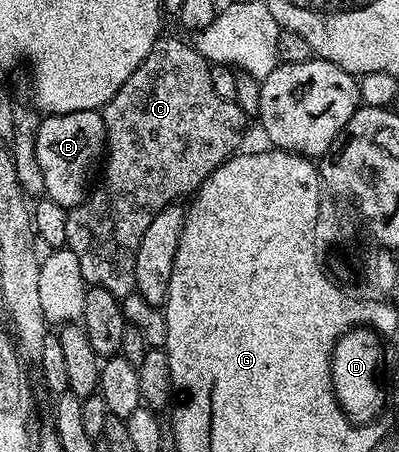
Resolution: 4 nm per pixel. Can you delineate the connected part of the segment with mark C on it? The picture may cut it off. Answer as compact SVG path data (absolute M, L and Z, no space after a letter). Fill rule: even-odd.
M163 35L154 43L148 58L116 90L116 94L101 109L106 127L104 165L106 173L102 185L87 195L82 203L66 213L68 234L65 247L76 254L80 262L80 274L84 274L87 285L108 290L108 294L119 298L136 291L136 250L140 250L140 238L148 230L152 218L170 204L181 201L198 191L202 183L243 147L242 131L248 117L236 100L225 100L216 94L210 77L211 65L193 43Z

